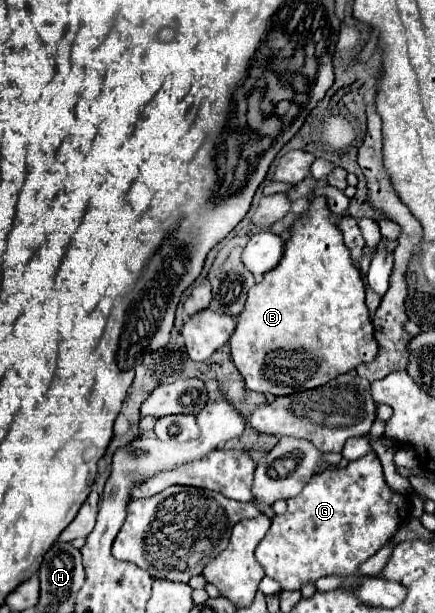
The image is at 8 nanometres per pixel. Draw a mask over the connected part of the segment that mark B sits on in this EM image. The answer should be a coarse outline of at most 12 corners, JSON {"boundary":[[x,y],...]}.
{"boundary":[[310,202],[230,338],[290,396],[378,356],[360,270]]}

